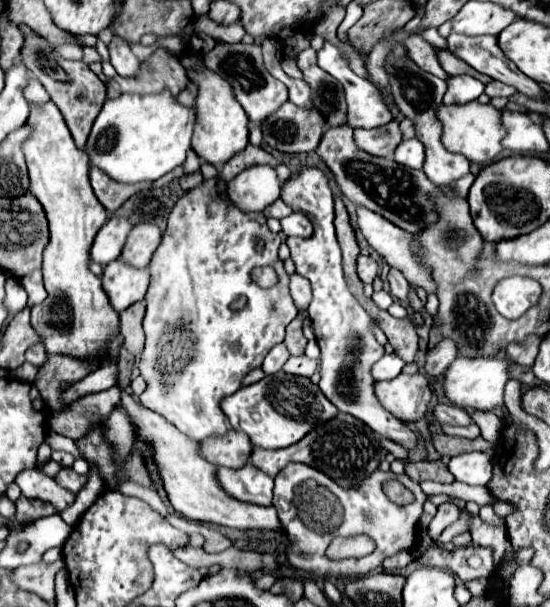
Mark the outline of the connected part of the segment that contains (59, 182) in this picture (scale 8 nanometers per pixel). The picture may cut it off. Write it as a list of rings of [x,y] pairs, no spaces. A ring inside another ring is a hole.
[[[50,101],[44,105],[44,109],[30,111],[30,117],[26,121],[30,127],[34,127],[34,135],[24,143],[24,155],[30,171],[30,191],[32,195],[42,203],[48,229],[50,229],[50,241],[44,249],[44,287],[48,291],[48,297],[32,307],[32,327],[40,335],[44,347],[48,353],[66,351],[68,355],[98,355],[98,349],[106,349],[106,355],[110,355],[108,361],[118,359],[118,349],[122,343],[106,343],[114,331],[118,331],[118,313],[110,305],[110,299],[102,287],[102,279],[90,271],[90,247],[94,243],[96,233],[108,219],[108,211],[98,203],[90,181],[88,181],[88,155],[80,151],[74,145],[74,139],[62,119],[62,113],[58,107]]]

